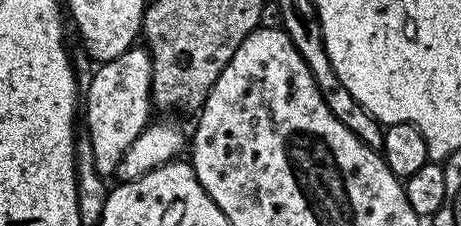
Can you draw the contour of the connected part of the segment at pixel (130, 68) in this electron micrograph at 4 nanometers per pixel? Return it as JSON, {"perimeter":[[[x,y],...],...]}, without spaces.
{"perimeter":[[[136,46],[96,69],[87,84],[87,136],[91,139],[91,160],[96,170],[111,178],[121,158],[125,158],[125,150],[137,142],[152,119],[151,53],[146,47]]]}

